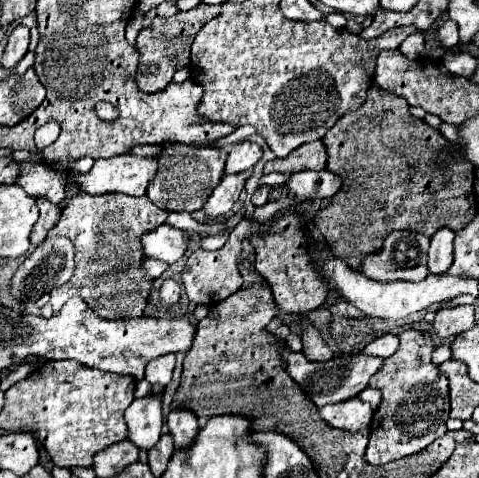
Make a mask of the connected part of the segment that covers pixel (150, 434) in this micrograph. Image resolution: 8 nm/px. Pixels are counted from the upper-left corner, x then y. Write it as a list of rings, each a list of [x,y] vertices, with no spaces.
[[[151,394],[145,398],[133,400],[133,404],[125,410],[125,424],[129,430],[129,440],[141,448],[151,450],[161,436],[163,414],[161,414],[161,398]]]

